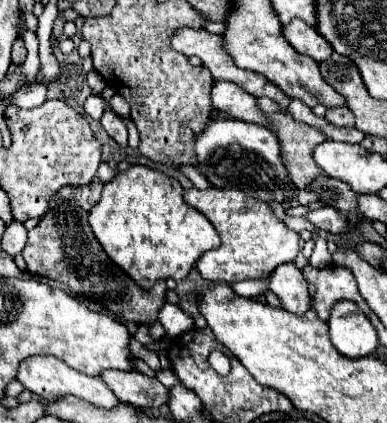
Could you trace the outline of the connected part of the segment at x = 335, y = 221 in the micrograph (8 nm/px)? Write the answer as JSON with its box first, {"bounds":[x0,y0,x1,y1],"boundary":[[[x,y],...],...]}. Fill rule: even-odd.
{"bounds":[305,206,345,234],"boundary":[[[323,206],[319,209],[309,211],[305,218],[313,223],[317,228],[327,230],[331,234],[343,232],[345,228],[345,218],[343,214],[331,206]]]}

